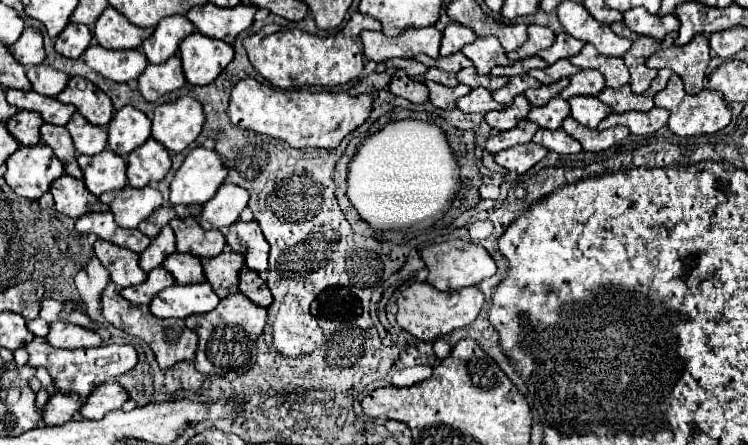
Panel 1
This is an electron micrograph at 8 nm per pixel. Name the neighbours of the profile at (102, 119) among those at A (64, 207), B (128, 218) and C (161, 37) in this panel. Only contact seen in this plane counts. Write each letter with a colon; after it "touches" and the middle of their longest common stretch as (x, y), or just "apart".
A: apart
B: apart
C: apart

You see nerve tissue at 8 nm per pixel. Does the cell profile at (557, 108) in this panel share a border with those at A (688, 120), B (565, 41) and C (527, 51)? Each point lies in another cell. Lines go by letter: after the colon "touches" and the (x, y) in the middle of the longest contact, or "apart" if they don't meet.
A: apart
B: apart
C: apart

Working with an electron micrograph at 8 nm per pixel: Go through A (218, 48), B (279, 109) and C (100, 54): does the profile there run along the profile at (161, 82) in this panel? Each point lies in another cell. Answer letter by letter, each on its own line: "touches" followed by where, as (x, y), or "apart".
A: touches (182, 68)
B: apart
C: touches (142, 70)

